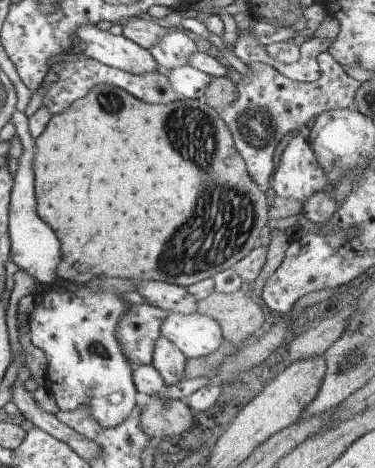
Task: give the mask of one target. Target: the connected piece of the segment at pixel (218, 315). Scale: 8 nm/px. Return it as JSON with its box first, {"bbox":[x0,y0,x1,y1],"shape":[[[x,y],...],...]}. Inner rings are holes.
{"bbox":[197,288,267,343],"shape":[[[245,288],[231,294],[212,292],[205,300],[197,302],[197,312],[215,319],[221,327],[223,339],[232,343],[243,343],[252,337],[264,323],[267,309],[257,299],[250,297]]]}

